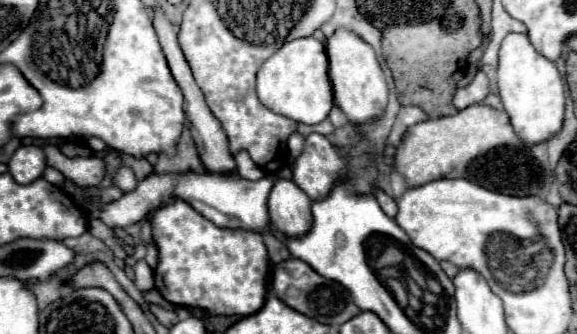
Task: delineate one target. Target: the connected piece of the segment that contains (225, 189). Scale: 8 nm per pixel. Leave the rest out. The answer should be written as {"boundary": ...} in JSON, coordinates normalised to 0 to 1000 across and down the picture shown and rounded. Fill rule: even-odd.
{"boundary":[[[258,521],[241,557],[213,581],[206,599],[189,605],[175,623],[172,659],[189,683],[220,683],[227,671],[244,665],[262,629],[272,629],[293,593],[317,593],[328,605],[341,635],[362,653],[369,671],[383,683],[421,683],[456,695],[466,683],[466,641],[463,641],[463,593],[466,593],[466,533],[452,539],[425,539],[414,521]]]}

